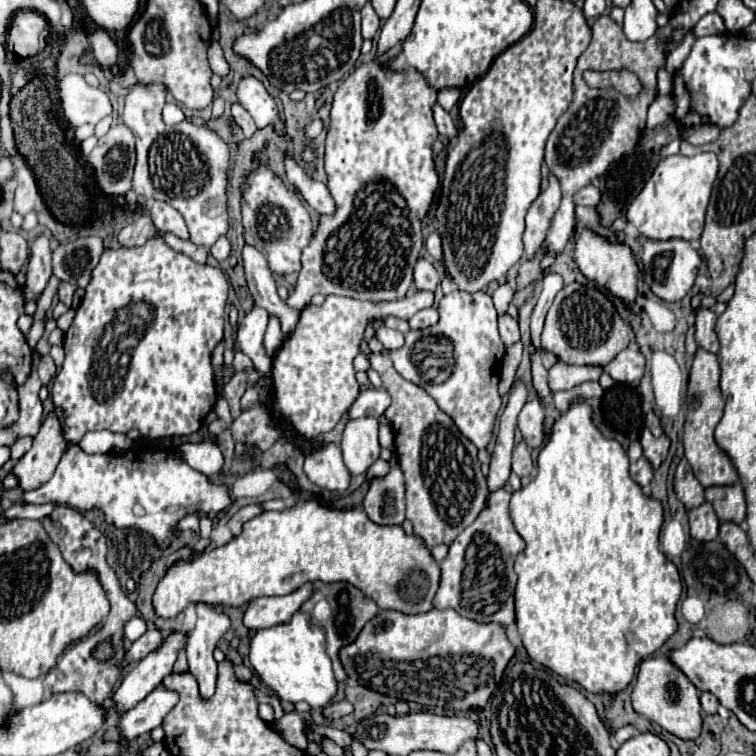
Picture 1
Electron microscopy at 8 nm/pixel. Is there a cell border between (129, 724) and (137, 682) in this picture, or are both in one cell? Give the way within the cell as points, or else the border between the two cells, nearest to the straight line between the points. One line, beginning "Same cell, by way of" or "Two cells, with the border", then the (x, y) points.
Two cells, with the border (120, 713), (125, 713), (127, 710), (134, 708), (147, 694), (150, 694), (157, 686), (162, 685)

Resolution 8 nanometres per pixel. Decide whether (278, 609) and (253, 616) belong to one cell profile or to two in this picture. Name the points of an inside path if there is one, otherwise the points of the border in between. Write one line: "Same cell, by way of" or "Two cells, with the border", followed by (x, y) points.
Same cell, by way of (265, 615)

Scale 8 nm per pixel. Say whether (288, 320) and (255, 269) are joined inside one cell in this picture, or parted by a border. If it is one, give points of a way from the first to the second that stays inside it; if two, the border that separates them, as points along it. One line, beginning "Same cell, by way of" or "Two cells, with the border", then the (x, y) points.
Same cell, by way of (275, 309), (267, 303)

